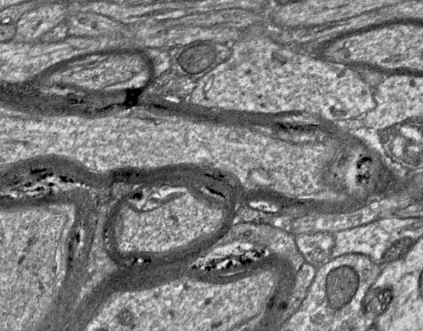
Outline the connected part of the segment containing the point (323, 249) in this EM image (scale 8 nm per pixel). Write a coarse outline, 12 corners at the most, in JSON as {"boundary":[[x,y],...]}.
{"boundary":[[333,233],[296,235],[305,262],[318,268],[331,259]]}

